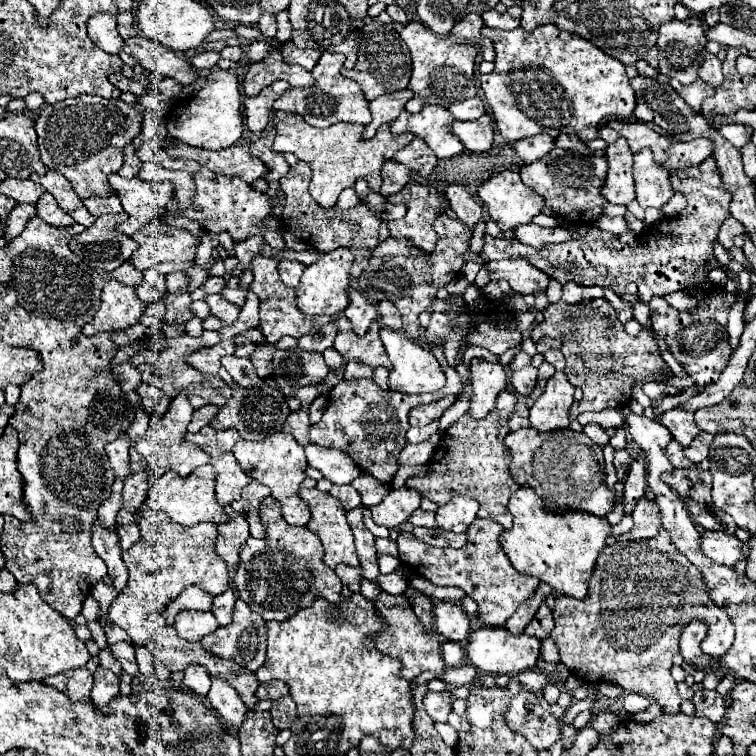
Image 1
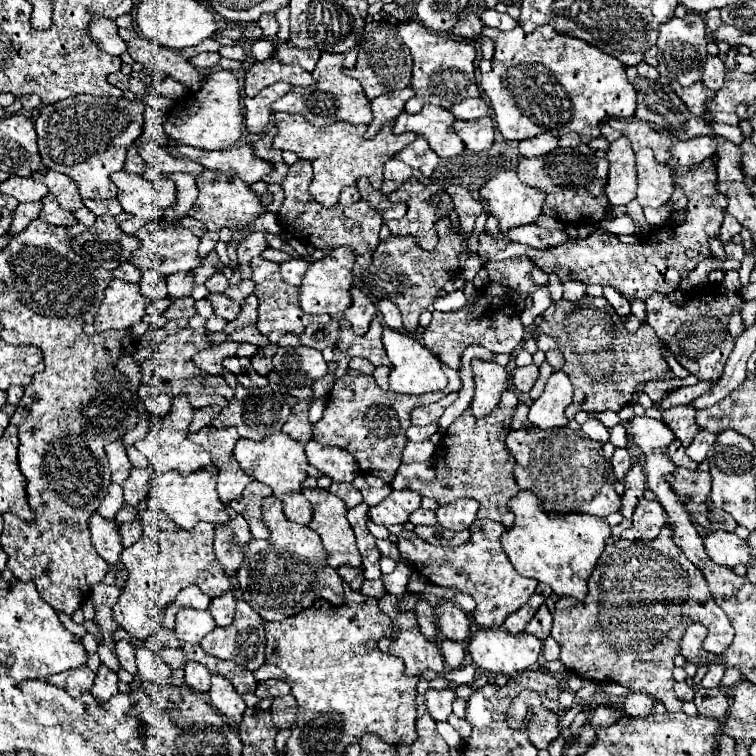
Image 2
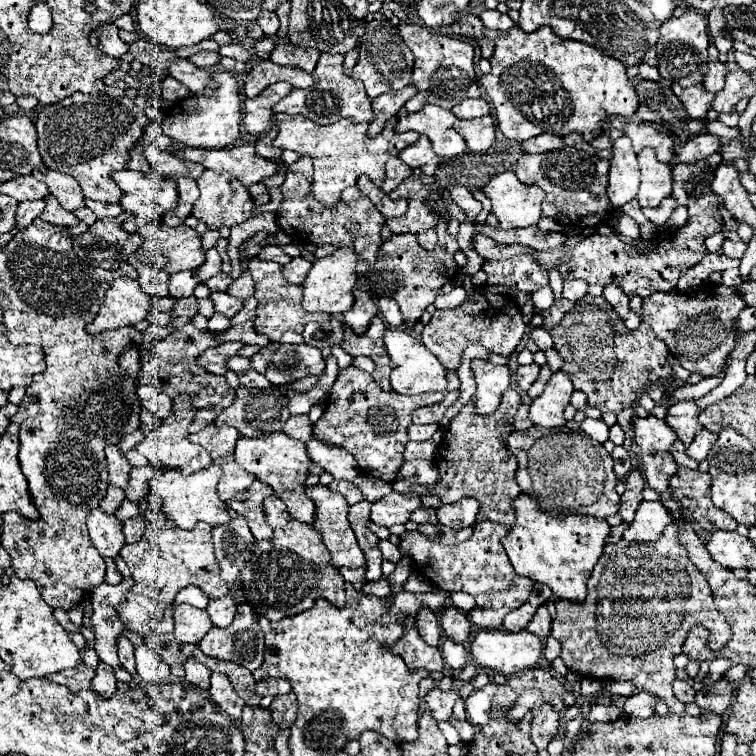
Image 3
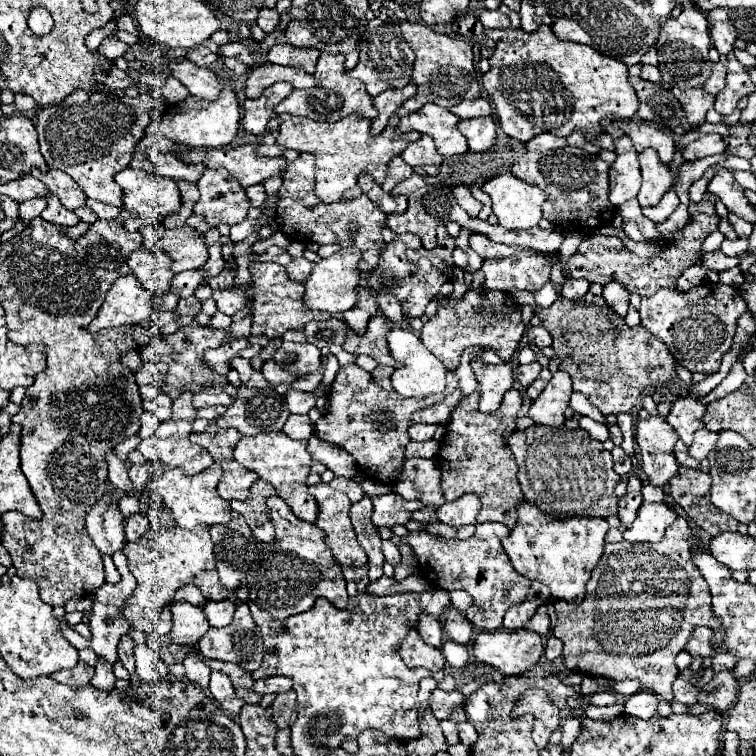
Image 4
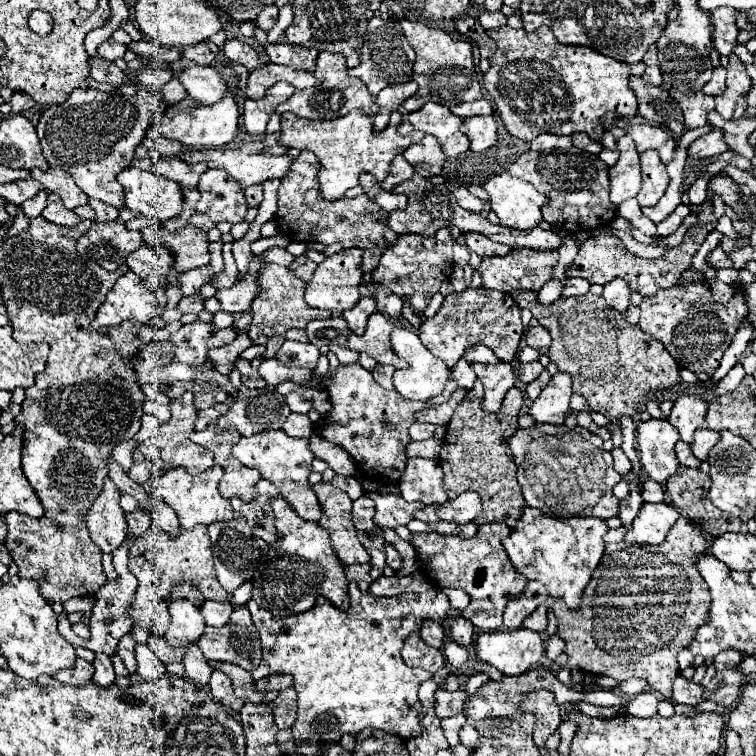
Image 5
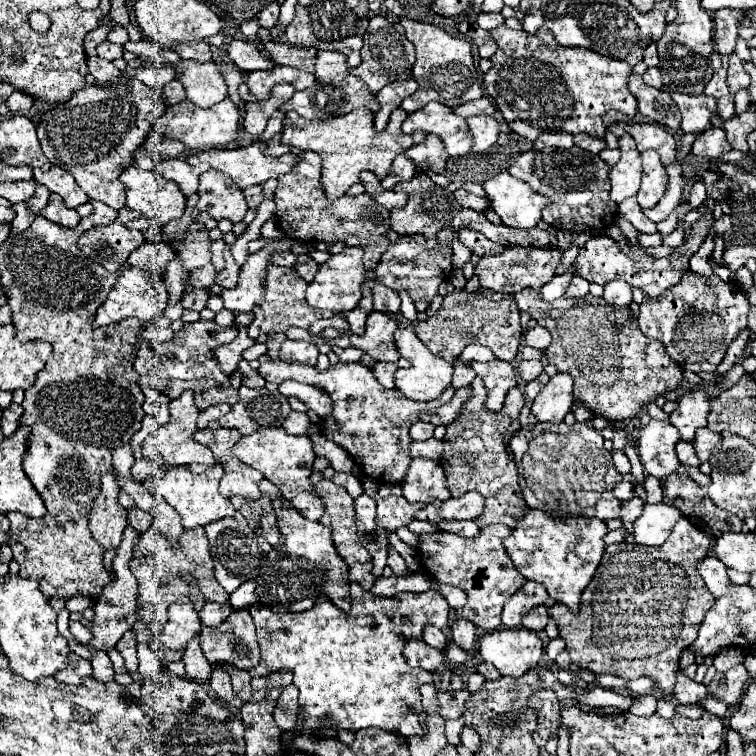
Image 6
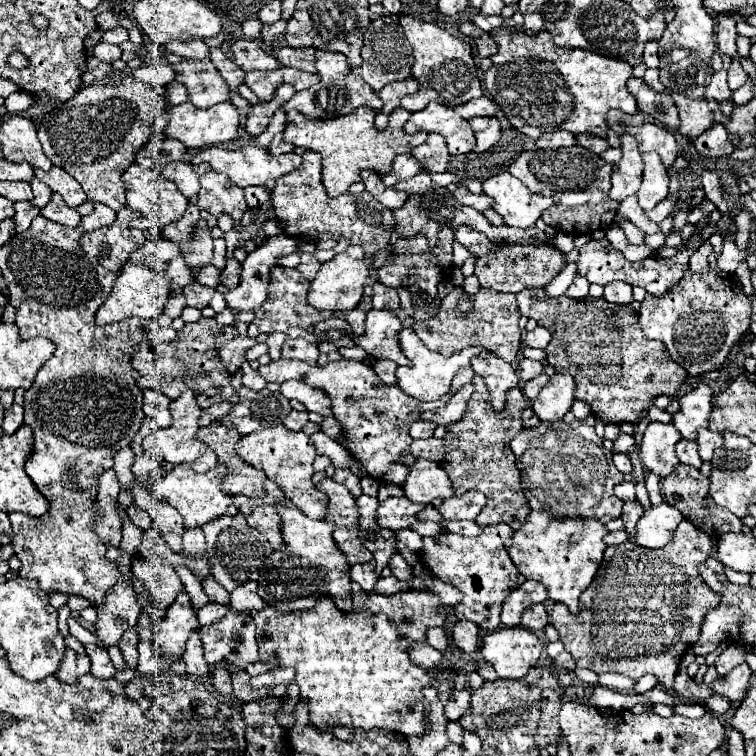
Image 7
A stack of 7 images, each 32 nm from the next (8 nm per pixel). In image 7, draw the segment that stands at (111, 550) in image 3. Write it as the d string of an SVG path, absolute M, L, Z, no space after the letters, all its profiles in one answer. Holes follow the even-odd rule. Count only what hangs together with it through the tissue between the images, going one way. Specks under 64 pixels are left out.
M108 470L100 476L100 486L98 486L98 516L94 520L94 532L104 542L108 548L118 546L122 538L122 518L124 514L118 508L118 492L120 484L116 478L114 470Z

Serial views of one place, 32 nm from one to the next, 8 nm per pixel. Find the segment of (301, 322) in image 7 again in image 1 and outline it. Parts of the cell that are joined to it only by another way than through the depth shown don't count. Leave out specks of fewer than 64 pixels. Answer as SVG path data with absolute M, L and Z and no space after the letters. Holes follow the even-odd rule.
M256 256L252 260L252 274L254 274L254 282L252 282L252 290L256 292L256 296L260 298L260 330L266 338L268 344L276 344L282 336L292 336L292 338L302 338L306 336L314 324L326 324L330 322L328 316L304 316L298 308L296 308L296 298L294 298L294 290L284 286L280 282L278 276L278 262L266 256Z

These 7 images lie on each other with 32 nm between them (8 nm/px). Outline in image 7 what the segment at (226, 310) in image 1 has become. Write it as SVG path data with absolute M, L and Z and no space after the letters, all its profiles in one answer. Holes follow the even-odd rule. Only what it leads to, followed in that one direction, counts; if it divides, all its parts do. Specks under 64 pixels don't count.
M290 236L268 238L264 246L250 252L242 262L240 284L234 290L224 294L226 306L232 310L254 310L256 304L262 304L268 292L268 270L278 264L278 258L288 256L298 250L296 240Z

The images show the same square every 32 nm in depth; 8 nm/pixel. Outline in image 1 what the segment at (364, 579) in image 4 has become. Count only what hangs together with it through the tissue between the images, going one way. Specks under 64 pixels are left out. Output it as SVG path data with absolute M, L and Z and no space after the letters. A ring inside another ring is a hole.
M338 564L334 568L334 572L340 576L340 580L352 590L352 592L358 592L360 590L360 570L358 568L350 568L350 566L344 566L344 564Z

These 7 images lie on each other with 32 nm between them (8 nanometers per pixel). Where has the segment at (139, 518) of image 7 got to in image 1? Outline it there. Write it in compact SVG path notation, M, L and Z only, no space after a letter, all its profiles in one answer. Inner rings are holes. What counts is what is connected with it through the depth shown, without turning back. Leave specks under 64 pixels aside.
M128 524L128 526L118 526L116 534L120 536L120 548L122 552L126 552L128 548L132 548L138 538L140 538L140 528L136 524Z

